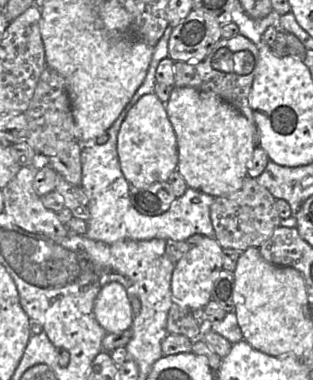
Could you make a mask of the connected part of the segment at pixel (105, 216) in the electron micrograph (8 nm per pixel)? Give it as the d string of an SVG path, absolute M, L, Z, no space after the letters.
M167 26L162 37L154 47L152 59L146 77L135 92L129 103L122 110L119 117L107 130L109 139L104 144L96 142L84 143L81 148L82 188L89 201L89 218L86 221L87 231L85 236L92 240L105 243L114 243L120 240L150 240L154 238L164 240L184 241L195 234L207 237L215 235L211 222L210 207L215 198L212 195L187 187L185 193L176 197L169 209L160 215L147 216L140 213L132 204L129 194L130 184L125 178L117 152L117 139L120 127L129 110L145 94L154 93L156 82L156 69L159 62L168 57L168 42L172 27Z

